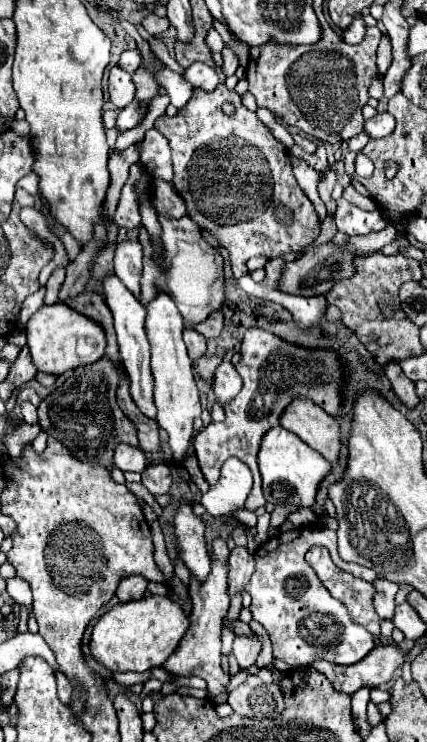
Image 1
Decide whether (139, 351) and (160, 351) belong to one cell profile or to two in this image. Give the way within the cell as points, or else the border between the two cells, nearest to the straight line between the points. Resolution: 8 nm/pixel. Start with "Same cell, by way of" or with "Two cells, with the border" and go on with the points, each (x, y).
Two cells, with the border (146, 307), (147, 317), (145, 322), (145, 328), (151, 345), (150, 367), (154, 376), (154, 403), (157, 409), (156, 420)

